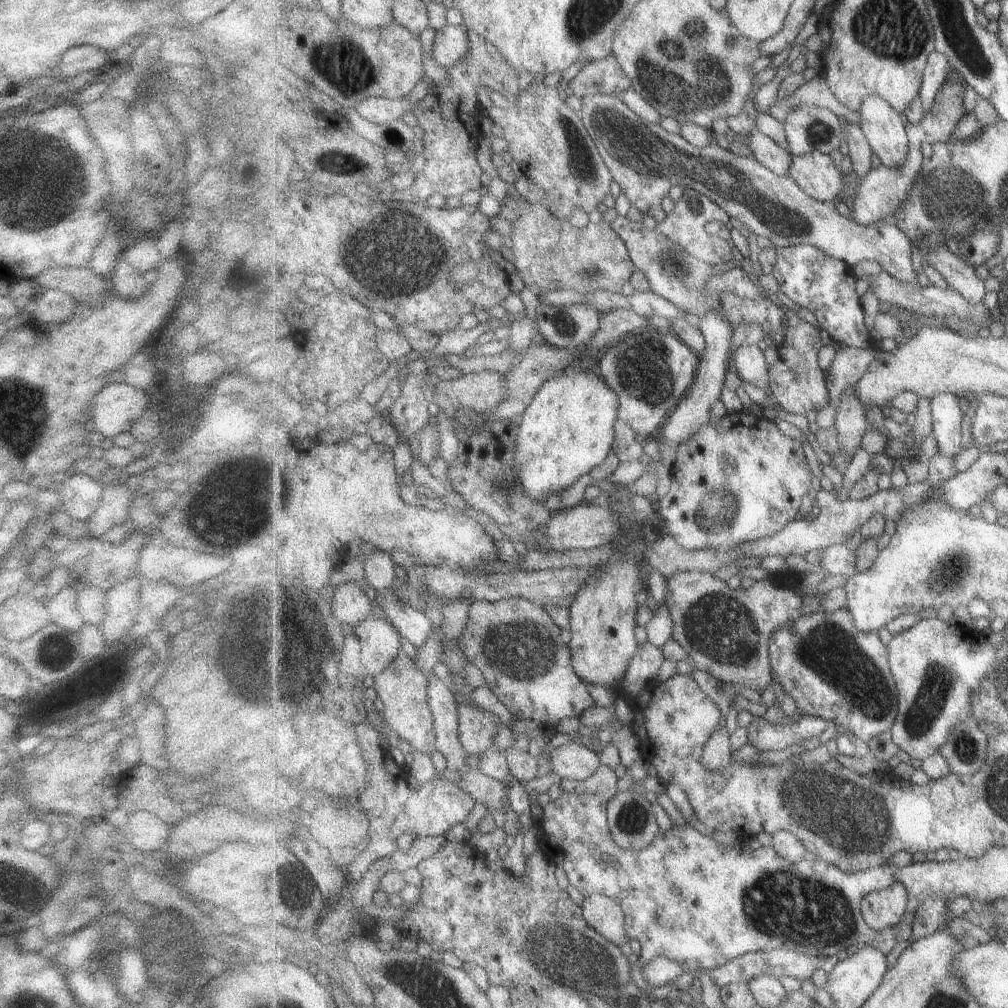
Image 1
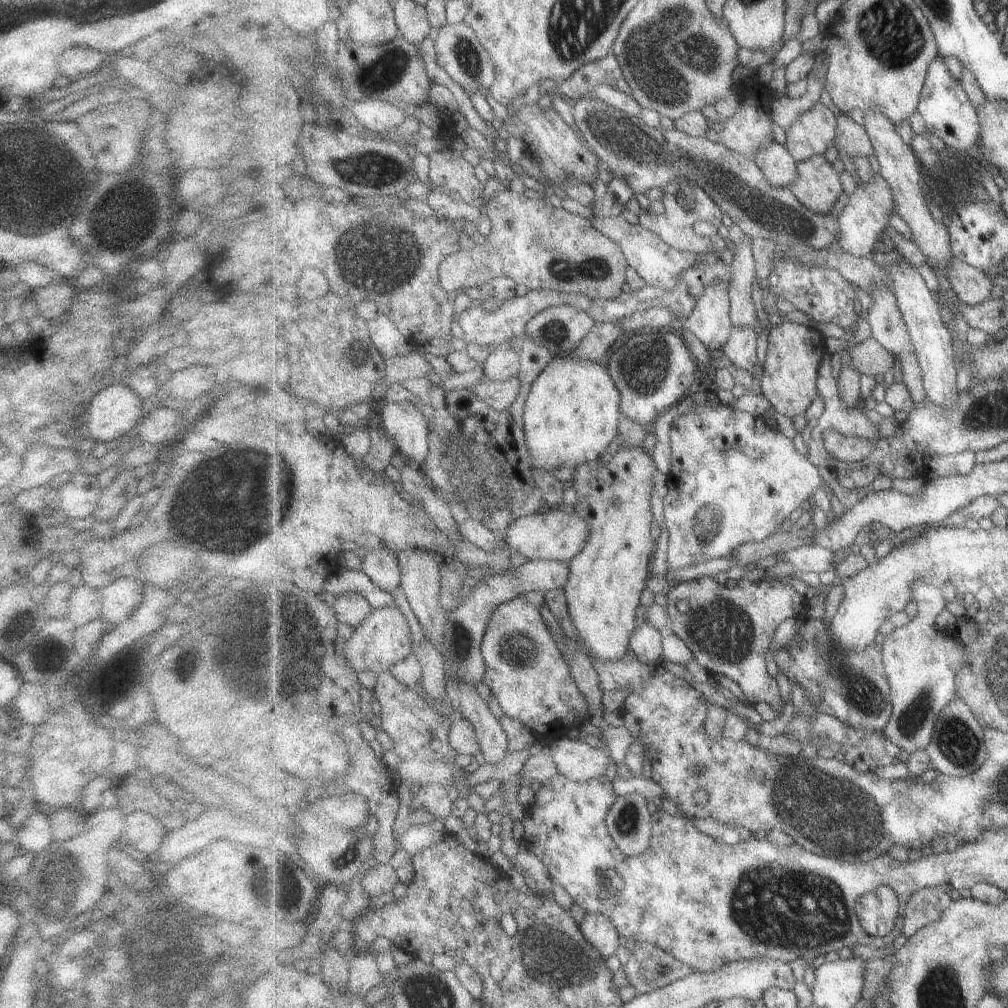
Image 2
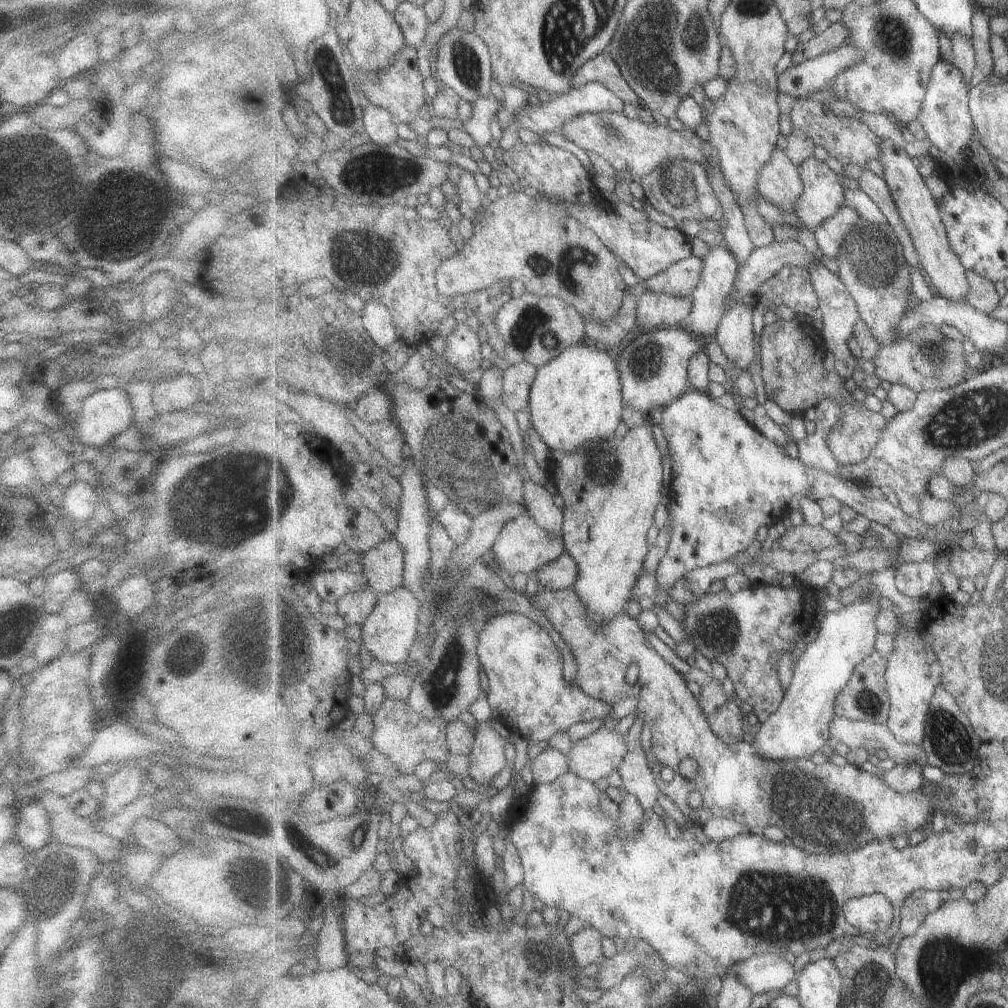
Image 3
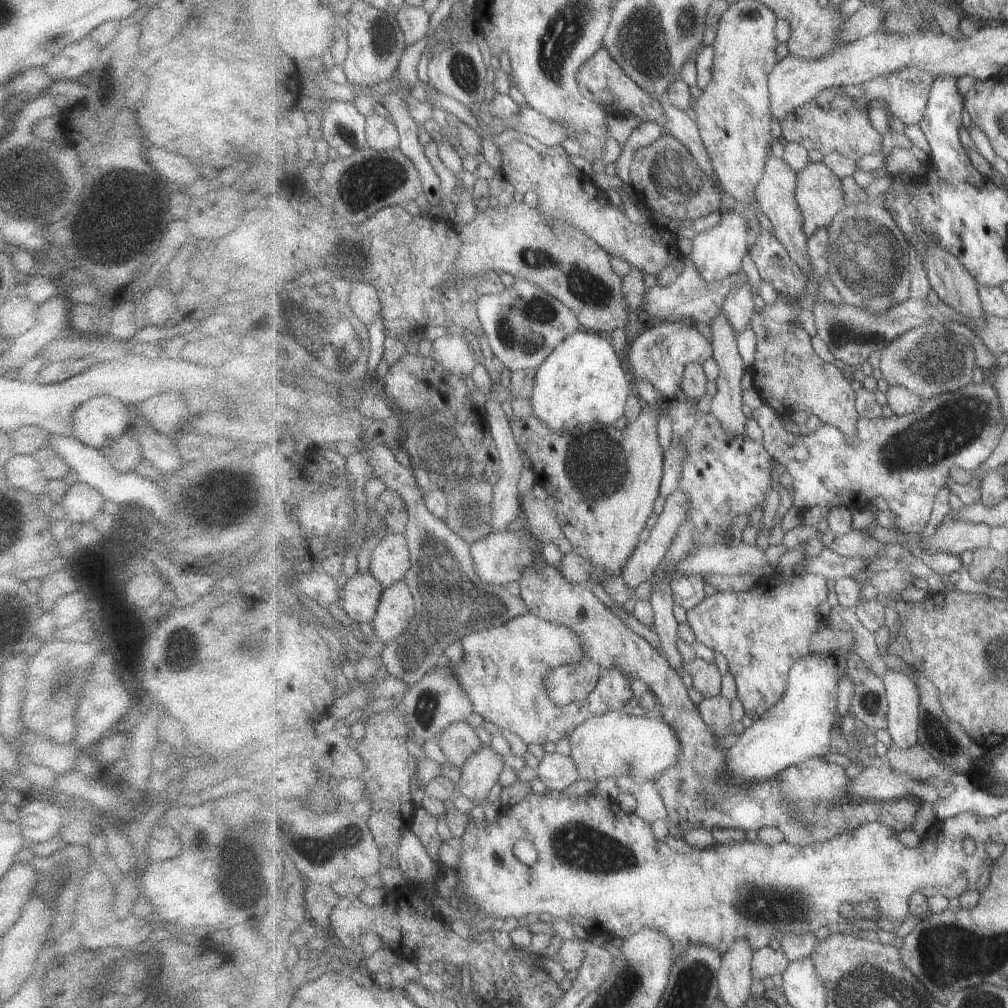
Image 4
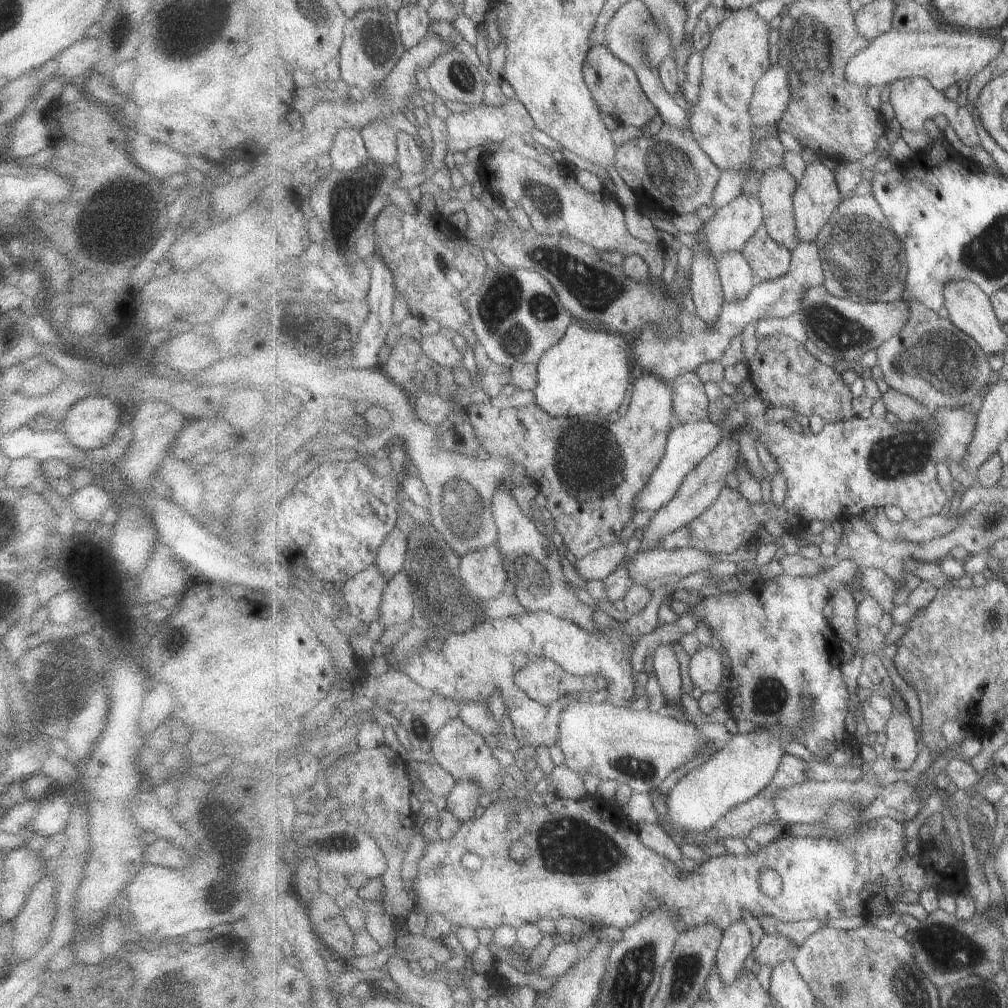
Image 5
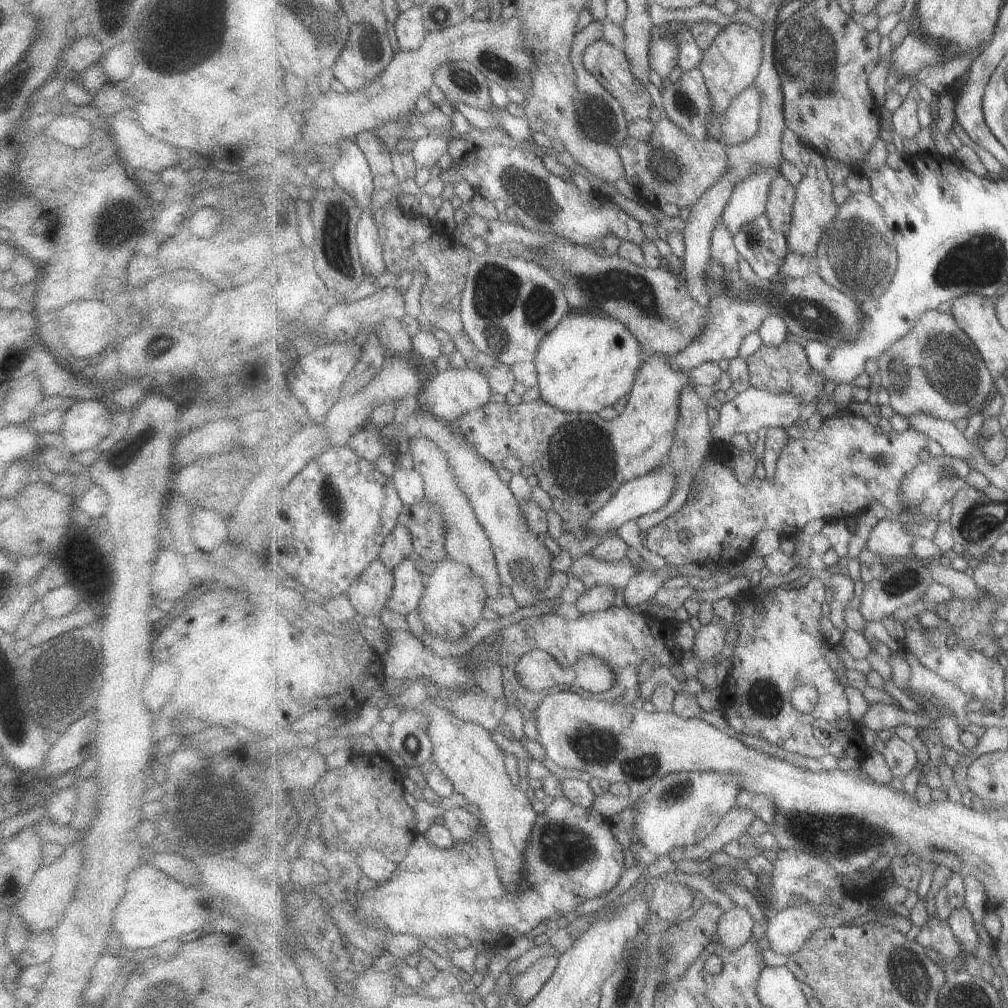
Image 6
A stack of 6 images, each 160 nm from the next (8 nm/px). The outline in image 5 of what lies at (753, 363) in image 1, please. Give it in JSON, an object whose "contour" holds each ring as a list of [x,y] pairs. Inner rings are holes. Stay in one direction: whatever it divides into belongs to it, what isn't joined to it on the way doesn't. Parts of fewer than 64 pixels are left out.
{"contour":[[[730,252],[717,261],[722,279],[724,297],[727,301],[743,300],[754,287],[753,269],[743,252]]]}

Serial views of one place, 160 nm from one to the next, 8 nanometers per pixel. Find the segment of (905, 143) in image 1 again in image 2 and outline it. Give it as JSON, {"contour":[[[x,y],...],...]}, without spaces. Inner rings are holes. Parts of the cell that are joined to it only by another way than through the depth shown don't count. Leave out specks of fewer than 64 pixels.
{"contour":[[[877,110],[867,112],[864,126],[874,144],[875,156],[880,164],[879,175],[885,178],[885,182],[894,191],[896,213],[909,227],[912,241],[925,254],[928,265],[931,264],[930,266],[933,266],[937,273],[947,277],[947,268],[954,261],[950,231],[943,222],[937,222],[931,216],[928,208],[929,202],[925,196],[923,183],[925,175],[922,172],[921,164],[918,162],[913,148],[909,144],[905,144],[905,140],[895,130],[895,125],[883,112],[877,112]]]}

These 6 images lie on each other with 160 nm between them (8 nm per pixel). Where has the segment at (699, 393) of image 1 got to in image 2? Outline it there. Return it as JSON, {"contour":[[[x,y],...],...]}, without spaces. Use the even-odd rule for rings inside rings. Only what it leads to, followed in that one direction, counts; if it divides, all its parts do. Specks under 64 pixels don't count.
{"contour":[[[711,282],[695,310],[682,320],[681,331],[693,332],[709,348],[723,349],[731,339],[730,291],[727,282]]]}

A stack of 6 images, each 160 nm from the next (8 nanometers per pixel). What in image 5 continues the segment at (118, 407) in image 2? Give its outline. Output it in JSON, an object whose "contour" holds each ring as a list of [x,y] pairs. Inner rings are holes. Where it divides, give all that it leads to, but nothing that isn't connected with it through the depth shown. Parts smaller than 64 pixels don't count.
{"contour":[[[97,395],[71,406],[61,428],[73,446],[90,451],[109,444],[124,418],[113,401]]]}

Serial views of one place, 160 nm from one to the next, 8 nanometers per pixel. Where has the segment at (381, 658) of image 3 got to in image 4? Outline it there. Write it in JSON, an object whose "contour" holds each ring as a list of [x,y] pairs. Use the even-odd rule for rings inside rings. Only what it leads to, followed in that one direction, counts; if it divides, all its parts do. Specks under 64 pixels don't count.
{"contour":[[[401,579],[383,591],[378,612],[371,625],[374,630],[374,639],[380,640],[384,647],[394,643],[403,633],[407,632],[411,621],[417,616],[414,594],[411,594],[411,591],[406,579]]]}

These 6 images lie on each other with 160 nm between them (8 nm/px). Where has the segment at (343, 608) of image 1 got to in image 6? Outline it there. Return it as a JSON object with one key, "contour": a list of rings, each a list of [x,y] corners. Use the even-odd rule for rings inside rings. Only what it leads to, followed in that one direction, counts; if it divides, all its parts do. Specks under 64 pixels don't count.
{"contour":[[[381,559],[374,560],[350,586],[346,595],[358,618],[379,616],[390,601],[394,582],[394,571]]]}

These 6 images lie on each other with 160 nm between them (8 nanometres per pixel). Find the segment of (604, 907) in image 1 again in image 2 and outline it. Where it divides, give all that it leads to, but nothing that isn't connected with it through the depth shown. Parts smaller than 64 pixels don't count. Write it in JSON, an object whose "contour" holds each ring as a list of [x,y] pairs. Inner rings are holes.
{"contour":[[[586,914],[585,920],[580,924],[580,930],[584,938],[587,938],[587,942],[603,958],[615,955],[617,948],[622,944],[617,928],[603,914]]]}

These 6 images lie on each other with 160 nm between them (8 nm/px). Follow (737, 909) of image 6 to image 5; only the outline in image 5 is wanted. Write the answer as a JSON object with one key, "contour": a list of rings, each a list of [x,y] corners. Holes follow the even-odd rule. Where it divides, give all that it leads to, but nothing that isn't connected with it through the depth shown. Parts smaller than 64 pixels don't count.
{"contour":[[[743,920],[735,921],[724,930],[716,967],[725,982],[732,985],[736,981],[745,966],[745,960],[751,956],[754,948],[753,934]]]}

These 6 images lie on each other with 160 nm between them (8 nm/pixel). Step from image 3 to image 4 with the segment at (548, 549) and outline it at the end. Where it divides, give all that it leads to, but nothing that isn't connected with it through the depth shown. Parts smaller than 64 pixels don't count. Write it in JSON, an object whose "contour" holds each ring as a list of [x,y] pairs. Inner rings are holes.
{"contour":[[[511,529],[493,532],[485,538],[470,545],[475,574],[492,585],[505,585],[513,580],[519,581],[527,567],[534,565],[536,549],[533,541],[525,533],[513,532]]]}

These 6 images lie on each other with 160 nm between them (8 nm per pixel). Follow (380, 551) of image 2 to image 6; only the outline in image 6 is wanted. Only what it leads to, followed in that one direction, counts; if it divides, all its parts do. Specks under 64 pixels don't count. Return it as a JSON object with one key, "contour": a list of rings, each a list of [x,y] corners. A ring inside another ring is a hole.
{"contour":[[[399,524],[385,540],[379,559],[393,571],[396,566],[413,554],[412,534],[404,524]]]}

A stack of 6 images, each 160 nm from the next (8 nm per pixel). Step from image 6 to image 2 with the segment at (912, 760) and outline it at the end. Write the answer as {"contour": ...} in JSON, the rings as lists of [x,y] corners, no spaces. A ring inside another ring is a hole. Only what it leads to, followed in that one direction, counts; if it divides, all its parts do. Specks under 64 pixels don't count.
{"contour":[[[919,580],[913,586],[914,602],[917,604],[918,613],[912,618],[911,623],[895,630],[885,636],[882,643],[884,651],[884,667],[886,676],[890,680],[891,703],[893,704],[893,714],[886,729],[884,736],[905,751],[908,755],[914,754],[917,750],[926,750],[933,740],[935,734],[935,722],[941,710],[951,704],[957,698],[958,684],[955,678],[959,675],[959,670],[967,664],[967,652],[965,645],[957,642],[953,636],[943,634],[937,627],[937,616],[943,612],[946,606],[945,598],[941,594],[941,588],[933,582],[923,582]]]}

